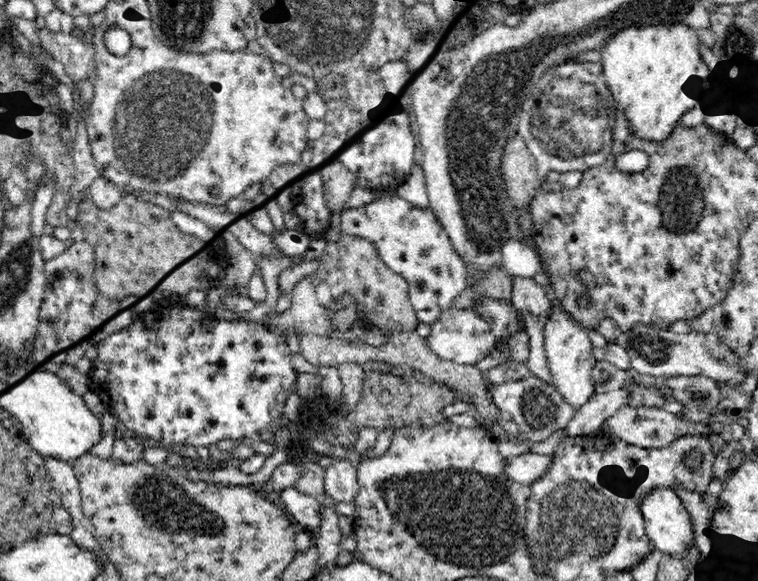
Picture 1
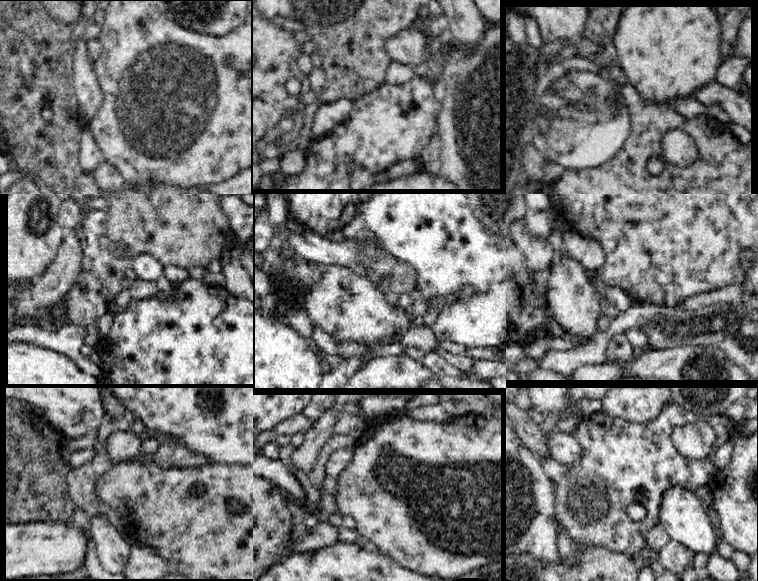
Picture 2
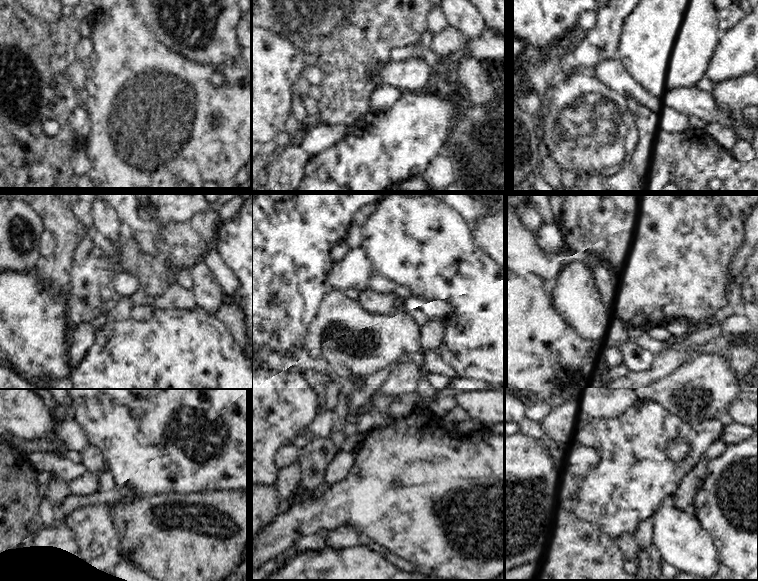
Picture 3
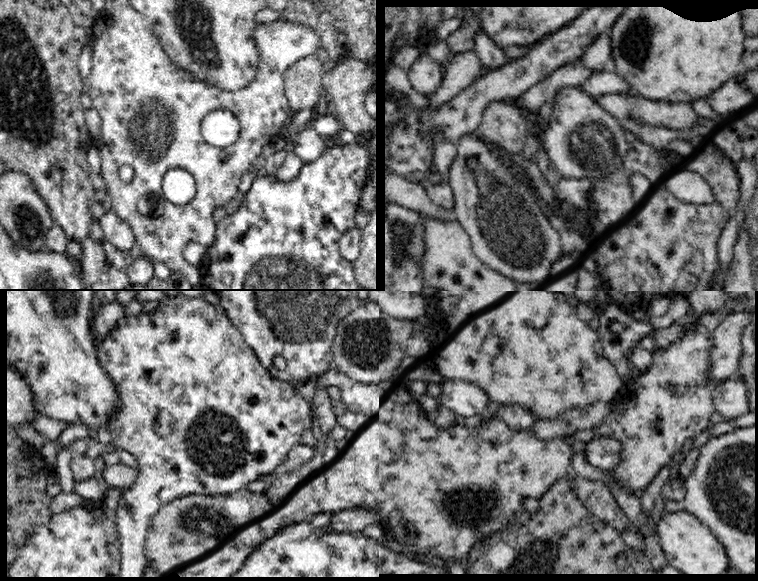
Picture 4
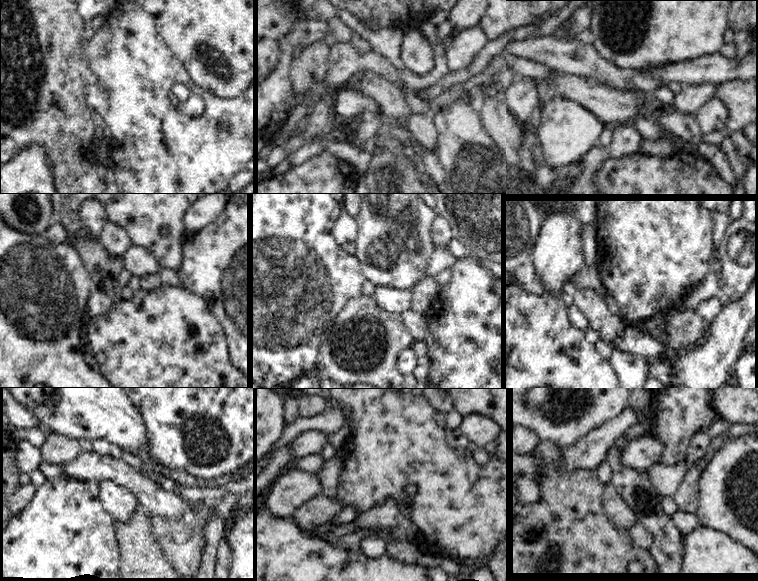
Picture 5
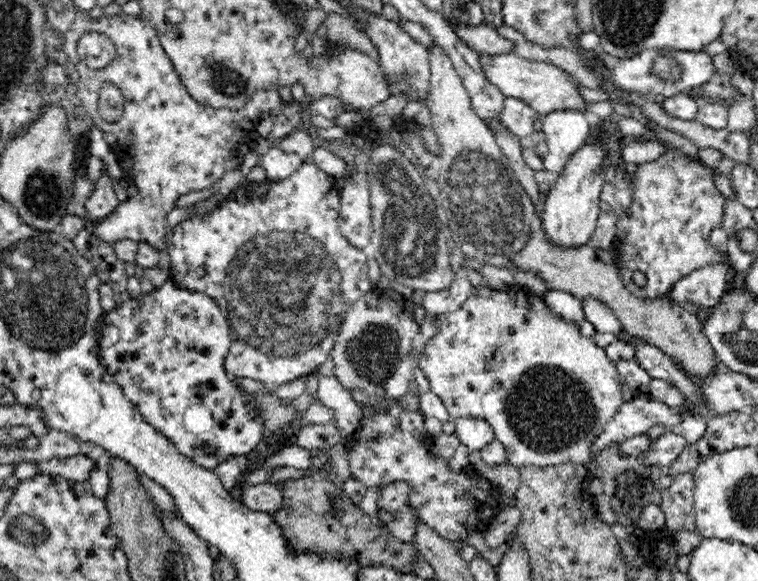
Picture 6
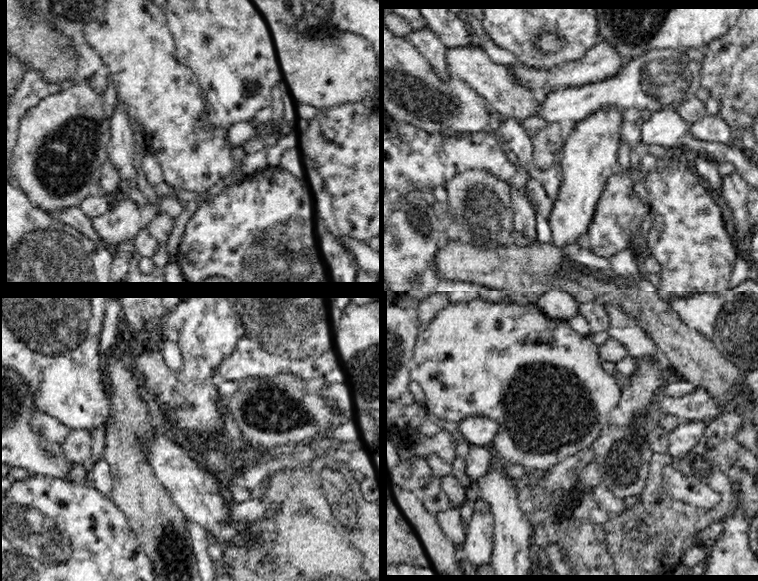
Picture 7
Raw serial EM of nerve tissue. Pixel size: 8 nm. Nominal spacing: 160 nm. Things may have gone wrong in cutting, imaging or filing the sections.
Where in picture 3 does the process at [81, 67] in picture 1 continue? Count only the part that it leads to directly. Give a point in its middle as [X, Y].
[45, 6]

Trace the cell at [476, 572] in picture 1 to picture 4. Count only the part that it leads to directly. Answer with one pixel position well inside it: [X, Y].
[442, 490]

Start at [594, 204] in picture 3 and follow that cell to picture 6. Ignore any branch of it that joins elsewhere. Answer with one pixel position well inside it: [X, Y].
[674, 204]

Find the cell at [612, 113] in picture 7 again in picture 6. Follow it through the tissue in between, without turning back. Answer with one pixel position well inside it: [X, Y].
[569, 214]

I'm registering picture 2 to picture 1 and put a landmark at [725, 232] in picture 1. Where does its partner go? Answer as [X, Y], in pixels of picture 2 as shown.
[736, 208]

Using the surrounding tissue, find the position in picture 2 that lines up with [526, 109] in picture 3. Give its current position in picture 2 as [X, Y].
[516, 94]

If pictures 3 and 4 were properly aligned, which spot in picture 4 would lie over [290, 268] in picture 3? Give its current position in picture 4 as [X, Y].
[295, 268]

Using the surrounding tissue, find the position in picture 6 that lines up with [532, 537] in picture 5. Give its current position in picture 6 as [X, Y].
[524, 545]

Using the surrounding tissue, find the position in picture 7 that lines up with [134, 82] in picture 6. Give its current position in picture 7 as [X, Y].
[148, 70]

